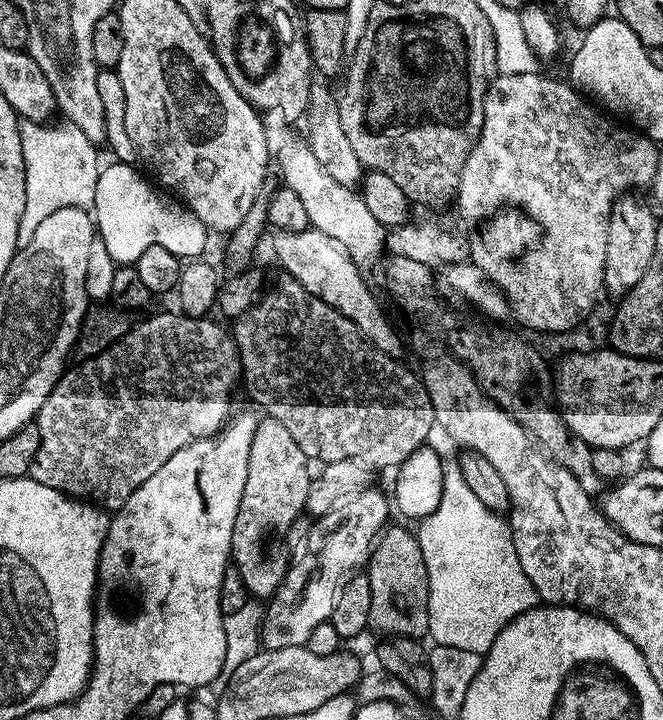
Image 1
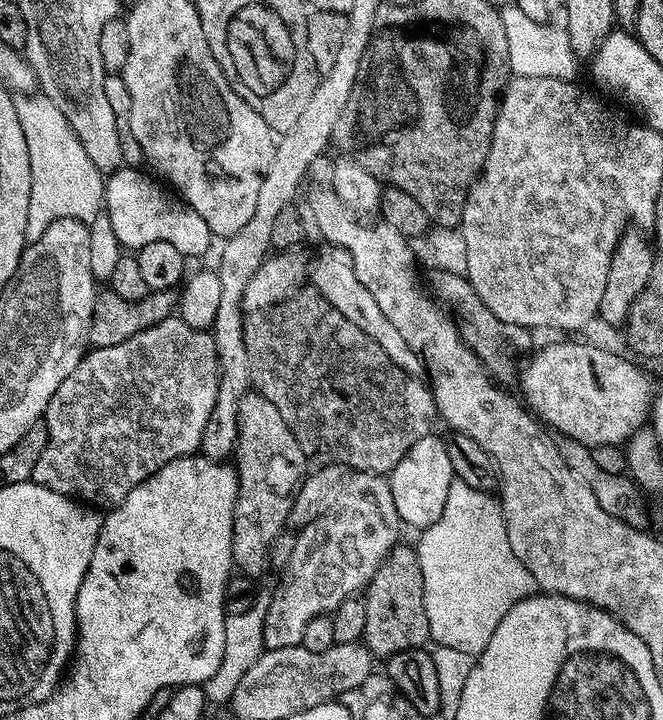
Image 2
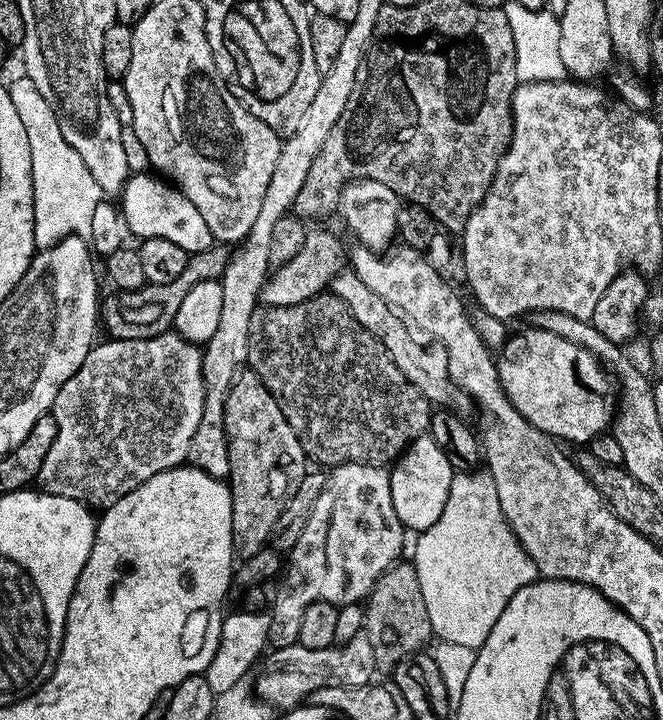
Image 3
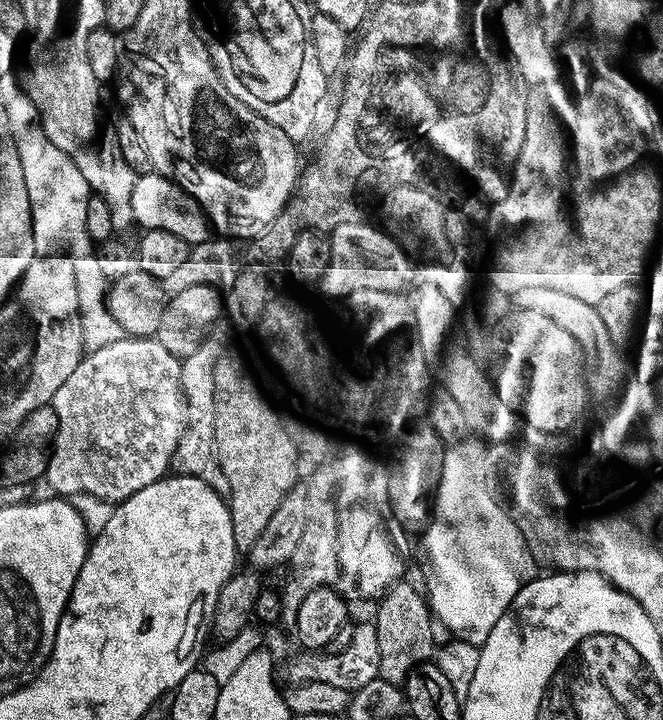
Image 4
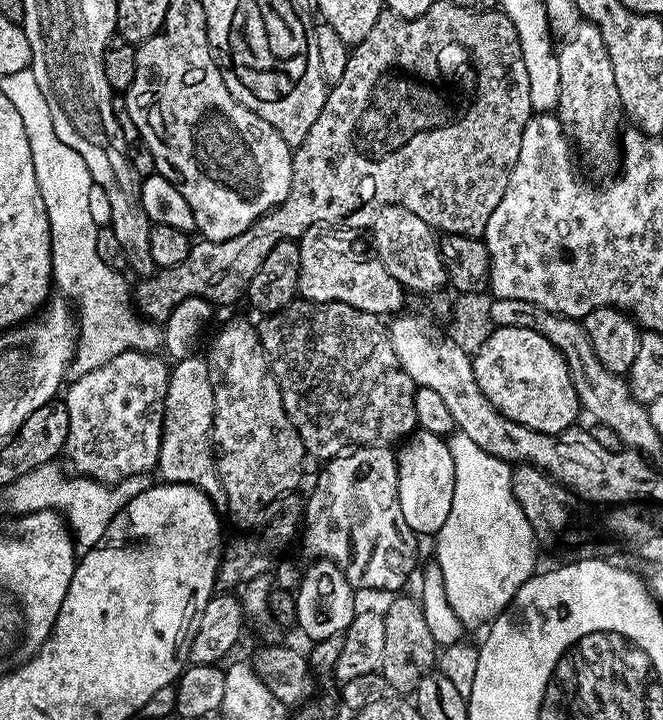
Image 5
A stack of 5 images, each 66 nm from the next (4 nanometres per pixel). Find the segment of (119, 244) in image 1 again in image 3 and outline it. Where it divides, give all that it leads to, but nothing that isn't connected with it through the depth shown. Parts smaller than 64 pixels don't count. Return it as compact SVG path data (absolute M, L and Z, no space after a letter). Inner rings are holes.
M137 172L129 175L118 197L120 215L124 217L124 226L140 240L150 238L167 238L169 242L182 246L188 253L205 252L213 247L214 241L210 234L210 226L206 226L202 214L198 214L198 206L190 202L167 179L148 172Z

